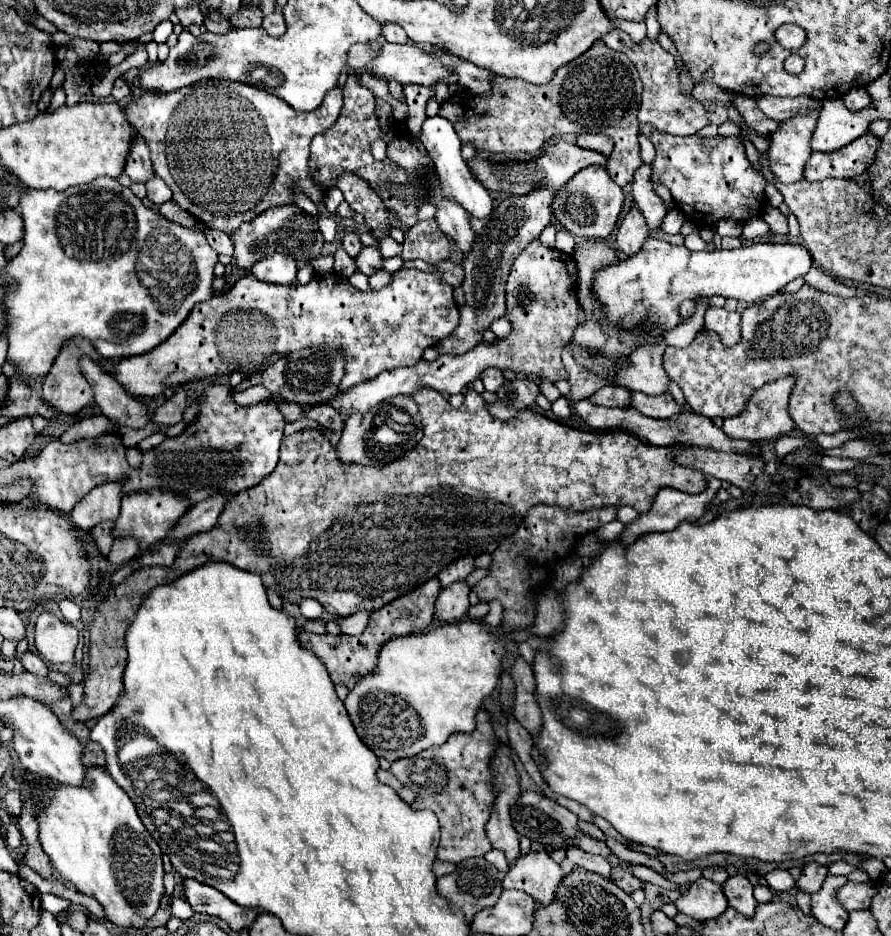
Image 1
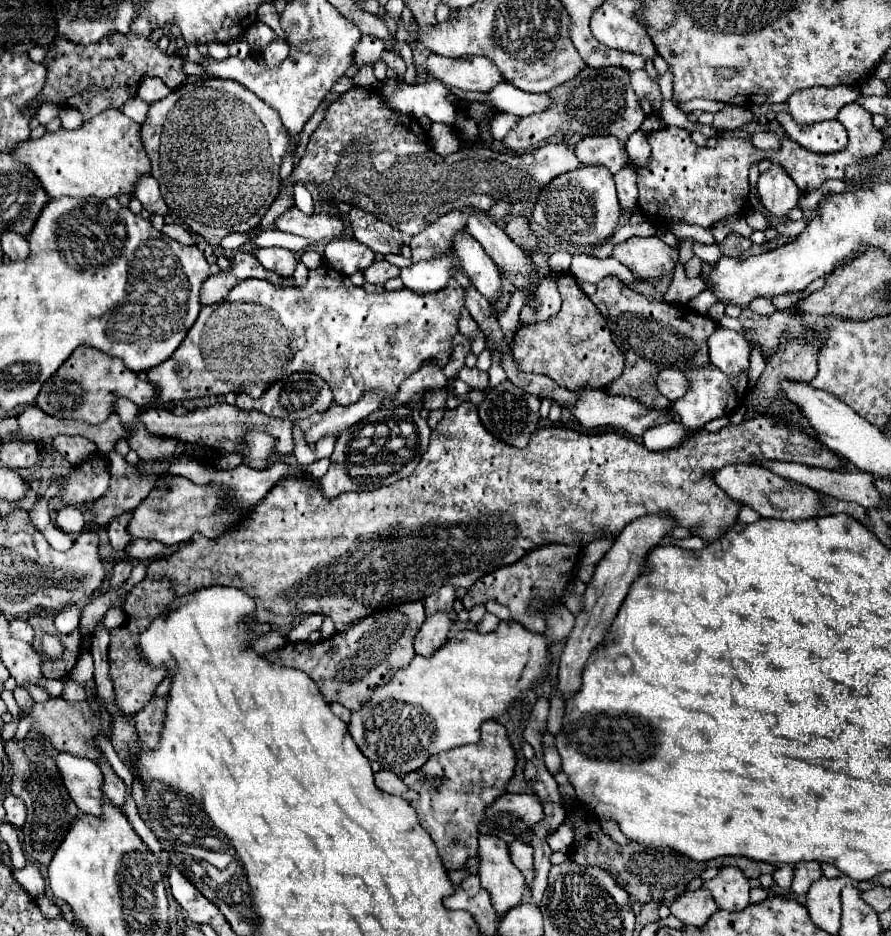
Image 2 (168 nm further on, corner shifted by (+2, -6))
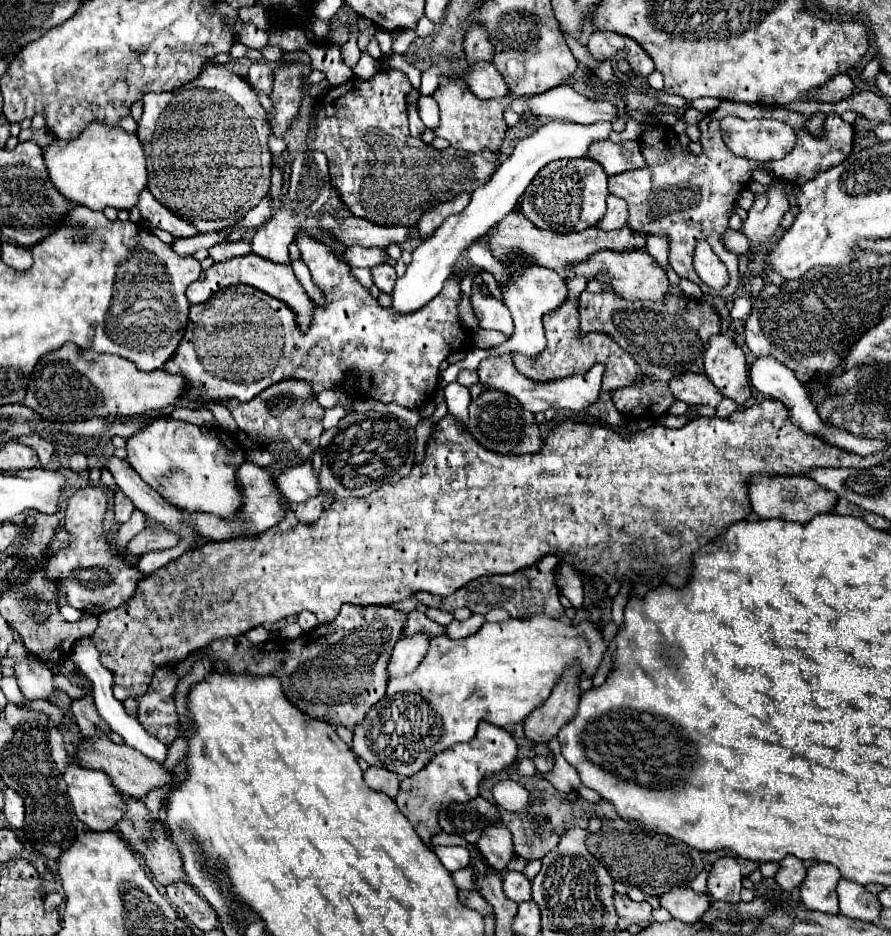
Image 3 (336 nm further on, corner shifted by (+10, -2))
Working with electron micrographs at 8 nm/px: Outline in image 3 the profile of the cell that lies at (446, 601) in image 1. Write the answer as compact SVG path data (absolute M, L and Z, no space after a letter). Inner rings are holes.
M416 632L412 636L402 636L390 658L390 676L398 678L402 674L410 674L424 660L432 638L426 632Z

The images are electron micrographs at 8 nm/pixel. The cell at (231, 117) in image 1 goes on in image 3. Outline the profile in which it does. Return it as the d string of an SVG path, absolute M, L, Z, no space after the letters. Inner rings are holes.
M208 66L192 82L172 92L150 92L142 102L144 114L138 122L138 138L148 162L148 190L172 214L190 222L200 234L220 232L238 224L268 194L272 174L268 138L272 130L254 88L242 76L226 68Z

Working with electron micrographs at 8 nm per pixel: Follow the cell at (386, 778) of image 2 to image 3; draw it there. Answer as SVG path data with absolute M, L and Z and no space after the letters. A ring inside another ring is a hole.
M370 766L364 772L364 780L366 780L366 784L372 790L384 792L390 798L394 798L400 792L400 780L398 780L398 776L392 774L390 770L386 770L386 768L374 768L374 766Z

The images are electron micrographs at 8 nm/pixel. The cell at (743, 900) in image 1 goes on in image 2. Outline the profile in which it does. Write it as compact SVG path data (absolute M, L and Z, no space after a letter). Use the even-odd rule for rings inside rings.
M734 866L720 868L718 876L708 880L704 888L712 892L718 908L722 910L736 912L736 910L744 910L750 904L748 900L750 886L740 868L734 868Z

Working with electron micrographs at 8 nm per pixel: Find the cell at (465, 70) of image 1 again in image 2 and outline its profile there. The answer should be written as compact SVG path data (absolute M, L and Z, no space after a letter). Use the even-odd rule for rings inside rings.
M508 82L498 84L494 90L490 90L486 96L486 102L494 104L498 112L510 112L516 116L530 116L538 114L542 110L548 110L552 106L552 98L548 94L530 94L522 92Z

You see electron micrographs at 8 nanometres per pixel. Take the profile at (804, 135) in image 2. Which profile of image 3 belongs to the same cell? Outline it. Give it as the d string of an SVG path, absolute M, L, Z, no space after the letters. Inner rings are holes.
M818 112L818 114L812 114L808 120L806 120L806 130L812 134L812 136L820 136L824 132L824 114Z

